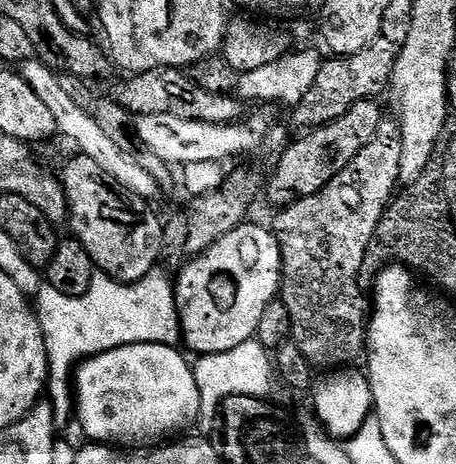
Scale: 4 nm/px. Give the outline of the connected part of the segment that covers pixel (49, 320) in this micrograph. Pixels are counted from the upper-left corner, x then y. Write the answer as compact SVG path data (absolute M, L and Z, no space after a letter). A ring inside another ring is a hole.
M154 270L136 283L124 283L119 279L113 279L110 275L98 273L92 279L90 289L82 297L70 297L66 293L58 293L58 289L53 287L41 286L40 292L34 297L34 310L40 322L42 337L46 341L49 380L71 380L81 361L115 347L135 343L179 344L182 332L180 314L176 308L176 288L173 280L171 278L168 280L162 271Z

